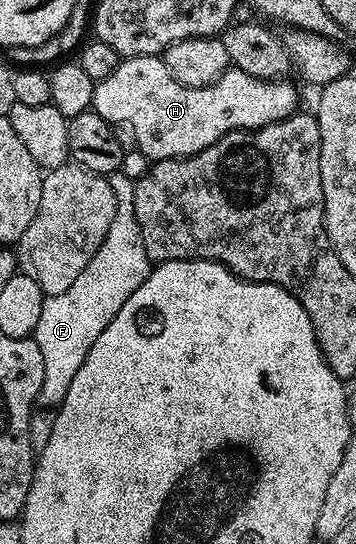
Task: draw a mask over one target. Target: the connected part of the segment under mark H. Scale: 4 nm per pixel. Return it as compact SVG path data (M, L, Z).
M139 55L133 59L121 58L120 64L114 69L114 73L110 73L110 77L99 80L94 89L94 101L92 102L91 110L97 111L107 123L113 125L121 125L125 123L126 126L132 130L132 139L135 150L140 151L149 161L158 159L185 159L191 155L198 154L202 149L206 149L210 145L214 145L214 141L218 141L223 135L229 135L232 131L257 131L260 127L265 127L271 123L277 123L283 119L289 119L291 115L297 114L300 103L300 95L296 92L296 87L288 81L277 81L275 79L259 79L256 76L247 75L244 71L237 69L229 69L221 73L210 85L205 87L187 87L178 82L176 78L170 73L170 69L166 69L163 58L155 55Z

